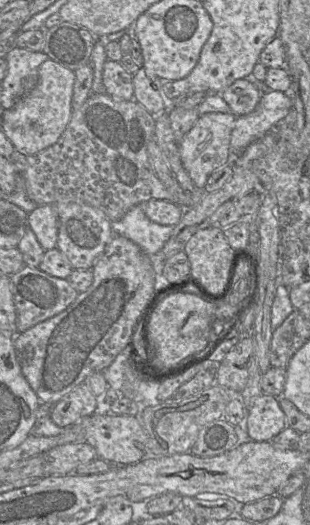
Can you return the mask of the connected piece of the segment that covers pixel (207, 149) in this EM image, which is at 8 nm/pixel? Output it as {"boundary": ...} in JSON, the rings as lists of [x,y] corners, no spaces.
{"boundary":[[[231,112],[202,114],[180,142],[179,153],[183,167],[194,182],[197,190],[203,191],[210,175],[231,163],[230,140],[236,117]]]}

